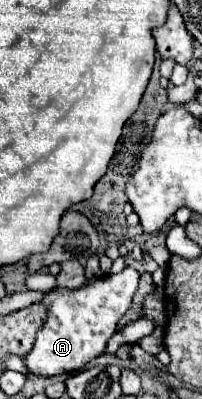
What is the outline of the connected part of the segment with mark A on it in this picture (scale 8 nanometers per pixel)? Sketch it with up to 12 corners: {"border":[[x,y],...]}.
{"border":[[125,267],[39,301],[47,319],[23,357],[59,377],[105,353],[131,309]]}

